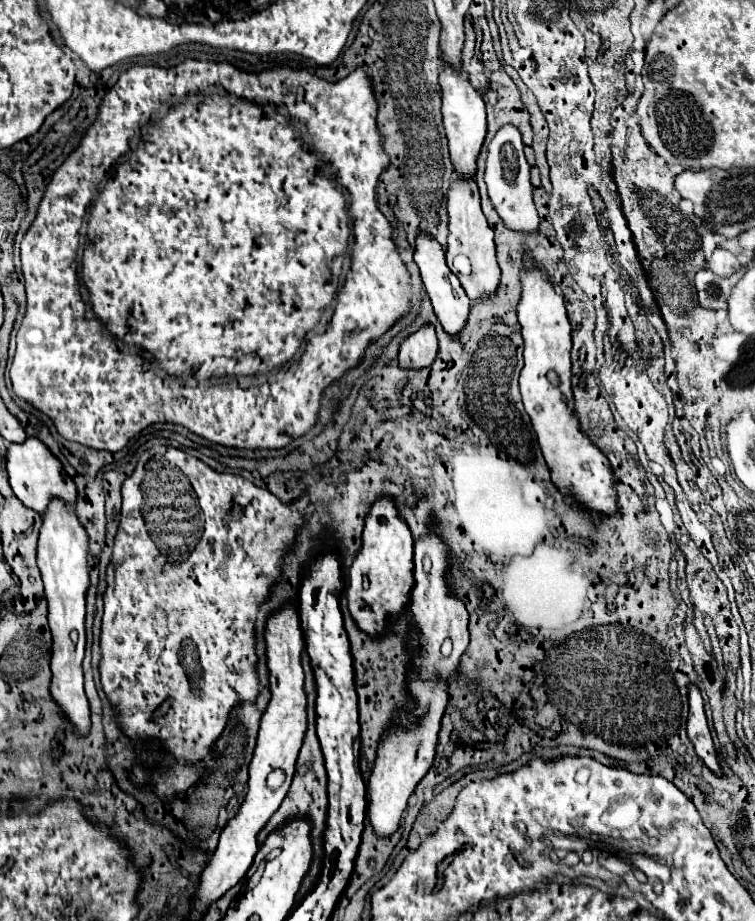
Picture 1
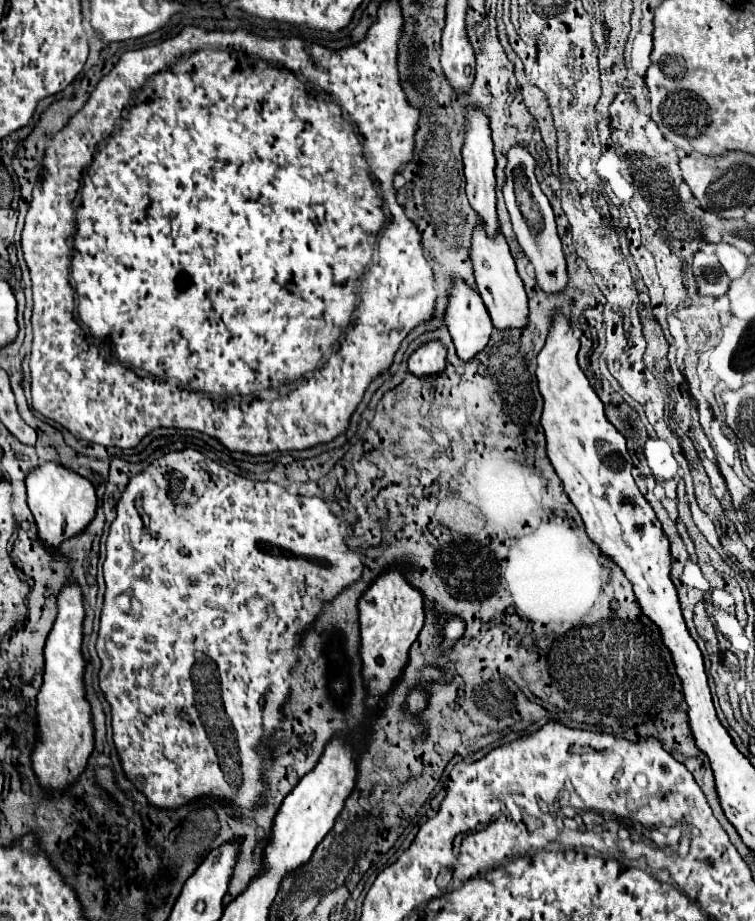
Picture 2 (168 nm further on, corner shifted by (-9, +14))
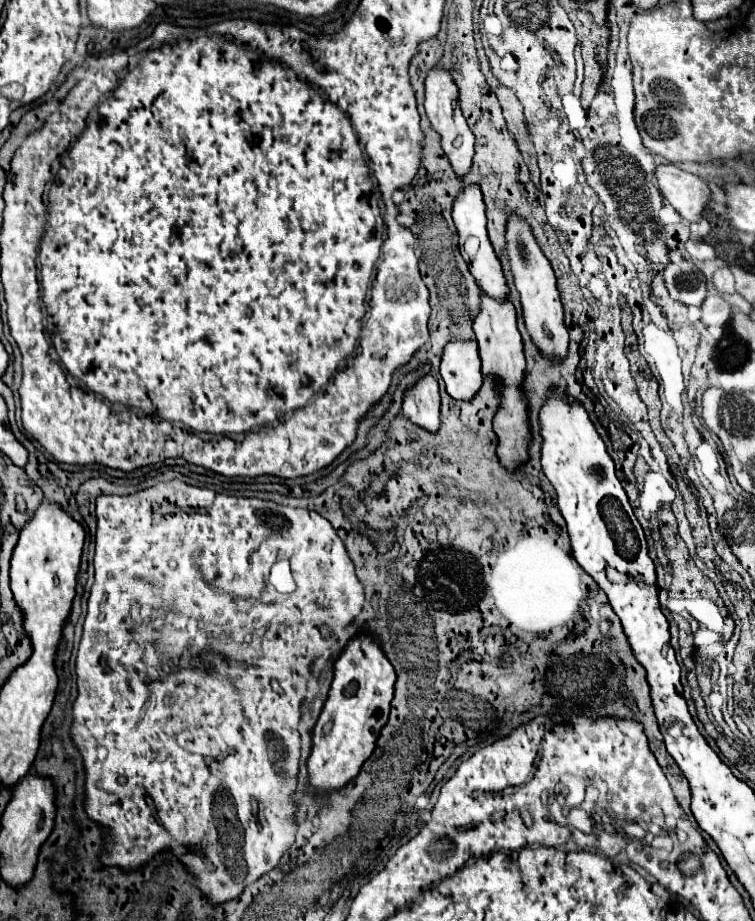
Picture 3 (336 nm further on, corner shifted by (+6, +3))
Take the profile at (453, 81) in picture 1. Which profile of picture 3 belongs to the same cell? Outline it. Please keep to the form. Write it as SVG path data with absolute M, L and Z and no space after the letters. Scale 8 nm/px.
M470 186L466 188L454 202L454 212L452 212L452 218L454 218L454 224L456 224L456 230L458 230L458 236L460 236L460 254L462 258L466 260L478 288L482 290L482 294L494 298L494 300L500 300L500 302L506 302L510 300L510 290L506 286L506 278L504 278L504 272L502 272L502 264L500 260L496 258L494 254L494 248L488 240L488 234L486 234L486 214L484 214L484 202L482 202L482 192L476 190L476 186Z

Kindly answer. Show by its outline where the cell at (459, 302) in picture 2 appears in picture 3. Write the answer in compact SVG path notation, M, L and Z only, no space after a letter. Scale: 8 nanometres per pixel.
M450 342L444 348L440 376L454 400L472 400L482 386L476 342Z

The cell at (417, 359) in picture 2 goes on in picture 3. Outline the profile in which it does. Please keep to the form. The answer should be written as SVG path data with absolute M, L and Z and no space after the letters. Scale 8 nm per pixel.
M424 376L414 388L406 392L402 416L428 432L440 430L440 394L434 376Z

